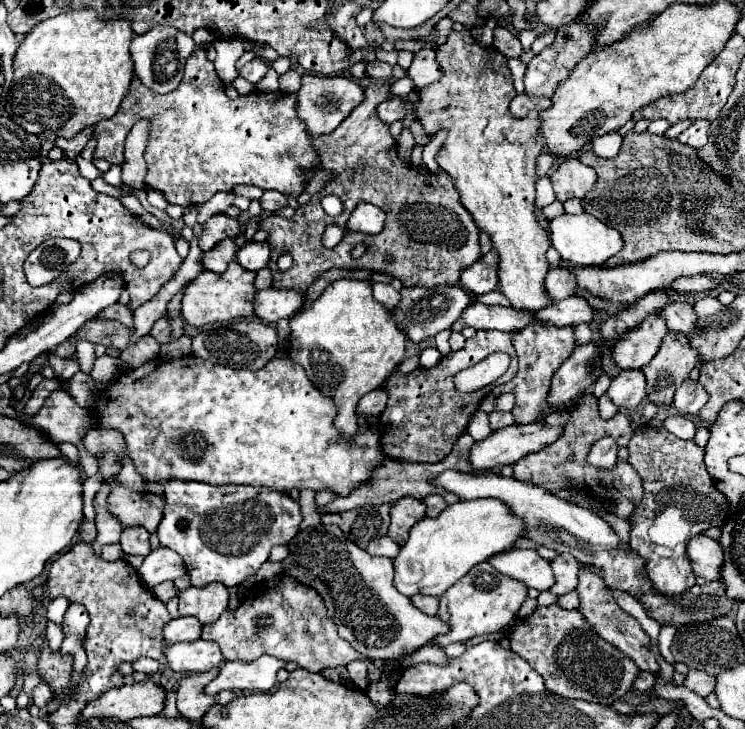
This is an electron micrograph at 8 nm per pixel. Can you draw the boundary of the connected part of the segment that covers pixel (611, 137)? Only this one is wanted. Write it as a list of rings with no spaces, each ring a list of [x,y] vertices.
[[[617,130],[609,132],[609,134],[603,134],[601,138],[593,140],[593,152],[601,158],[613,158],[619,152],[621,142],[623,142],[623,138]]]

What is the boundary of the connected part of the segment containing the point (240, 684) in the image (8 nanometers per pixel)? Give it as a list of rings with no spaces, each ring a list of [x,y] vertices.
[[[259,656],[257,660],[251,660],[251,662],[245,662],[245,660],[233,660],[233,662],[225,662],[219,676],[205,688],[207,694],[219,694],[223,690],[233,690],[233,688],[239,688],[239,690],[261,690],[261,692],[267,692],[275,686],[275,674],[279,668],[285,668],[285,660],[279,660],[275,656]]]

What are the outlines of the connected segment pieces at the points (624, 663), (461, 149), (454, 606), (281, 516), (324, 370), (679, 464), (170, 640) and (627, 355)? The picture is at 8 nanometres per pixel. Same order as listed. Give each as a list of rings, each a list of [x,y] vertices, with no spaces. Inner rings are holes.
[[[559,604],[537,606],[529,618],[515,624],[509,642],[511,650],[523,656],[529,666],[543,676],[545,686],[563,698],[581,698],[611,706],[631,690],[639,676],[635,662],[605,642],[579,610],[565,610]]]
[[[469,28],[451,32],[435,54],[443,76],[439,82],[417,90],[417,118],[427,136],[447,130],[447,140],[435,160],[453,178],[461,202],[477,226],[491,236],[493,248],[499,252],[501,292],[509,298],[511,306],[535,314],[551,302],[543,288],[543,280],[549,272],[545,258],[549,236],[539,228],[533,206],[537,180],[535,162],[543,150],[539,114],[529,112],[529,116],[519,120],[509,112],[509,102],[517,92],[507,56],[495,48],[479,46],[477,36]]]
[[[489,562],[477,564],[463,580],[455,582],[443,596],[439,596],[439,618],[451,624],[451,632],[447,636],[439,636],[435,640],[437,646],[447,646],[453,642],[467,642],[473,636],[483,636],[491,632],[499,632],[511,622],[515,622],[521,604],[527,598],[527,586],[519,580],[503,576]]]
[[[171,478],[165,482],[165,512],[157,528],[161,546],[167,546],[181,554],[187,574],[193,586],[205,586],[221,582],[227,588],[239,586],[247,576],[253,576],[263,562],[269,560],[269,552],[275,544],[289,544],[299,532],[301,512],[299,504],[283,492],[257,486],[211,486],[199,482],[187,482]]]
[[[337,280],[331,284],[311,306],[303,308],[303,312],[295,314],[291,322],[291,336],[289,336],[289,356],[293,362],[301,364],[307,372],[307,378],[319,388],[325,396],[333,398],[337,404],[337,418],[335,428],[351,438],[357,430],[357,416],[355,408],[361,396],[379,388],[383,380],[395,370],[395,366],[405,356],[405,334],[395,326],[391,320],[391,310],[385,308],[381,302],[373,298],[369,280]]]
[[[645,426],[645,428],[635,430],[633,438],[629,440],[627,450],[629,450],[627,462],[639,472],[643,480],[643,500],[629,516],[629,522],[633,526],[629,532],[629,546],[647,560],[645,570],[653,582],[653,588],[657,592],[675,596],[695,584],[695,574],[685,552],[687,542],[691,540],[691,536],[703,534],[711,526],[725,524],[729,504],[727,504],[725,494],[715,488],[713,478],[709,476],[705,462],[703,462],[703,450],[693,440],[681,440],[681,438],[675,438],[667,430],[655,430],[651,426]]]
[[[177,618],[165,624],[163,636],[167,644],[175,644],[175,642],[195,642],[201,638],[201,628],[203,624],[195,618]]]
[[[651,316],[651,320],[645,320],[639,328],[631,330],[627,338],[615,344],[611,360],[621,370],[641,370],[657,354],[661,338],[667,332],[669,330],[665,326],[665,320],[659,320],[659,316]]]

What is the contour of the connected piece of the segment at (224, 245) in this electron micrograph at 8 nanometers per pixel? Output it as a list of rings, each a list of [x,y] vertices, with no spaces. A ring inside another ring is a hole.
[[[227,238],[223,240],[221,244],[217,244],[211,252],[205,252],[205,260],[203,260],[203,266],[211,272],[225,272],[227,270],[227,264],[231,260],[235,260],[235,254],[237,254],[237,244],[233,238]]]

